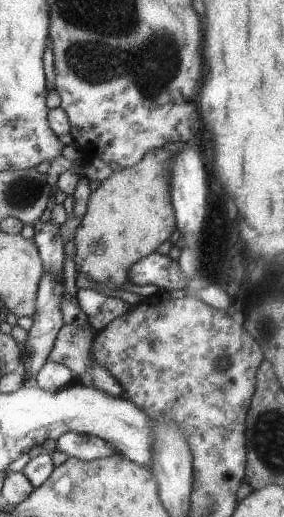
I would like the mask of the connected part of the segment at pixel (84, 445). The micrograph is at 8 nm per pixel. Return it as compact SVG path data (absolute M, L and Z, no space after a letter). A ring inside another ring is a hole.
M68 431L56 439L58 452L74 457L78 460L88 461L112 456L115 451L111 444L104 442L96 436Z

